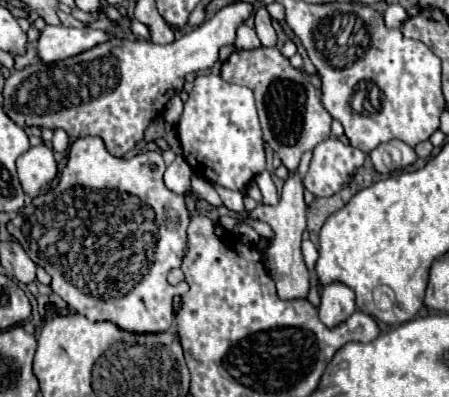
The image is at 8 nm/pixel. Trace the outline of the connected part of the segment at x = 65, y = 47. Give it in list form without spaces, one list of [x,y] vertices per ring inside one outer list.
[[[38,20],[36,28],[40,28],[40,38],[36,46],[40,62],[58,62],[108,40],[102,30],[94,30],[88,26],[66,28],[50,26],[44,20]]]

